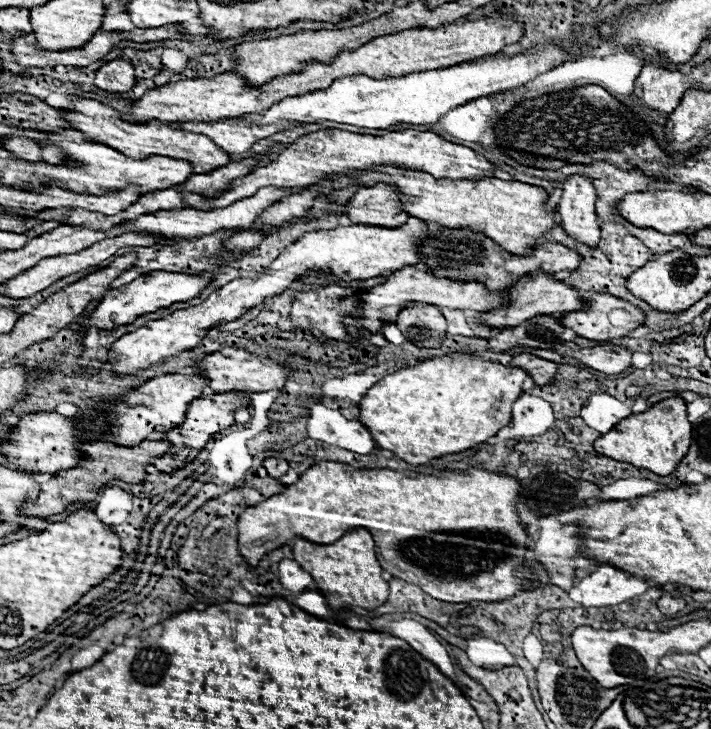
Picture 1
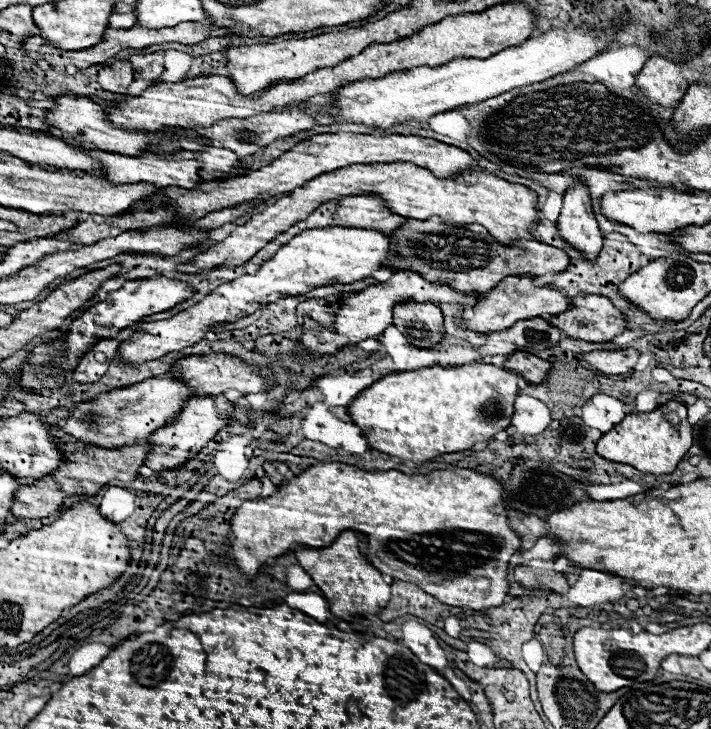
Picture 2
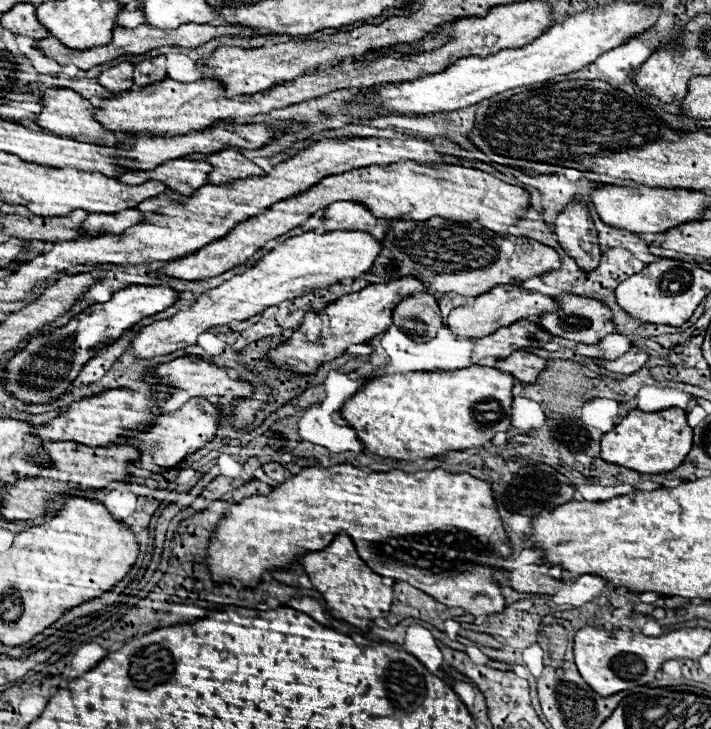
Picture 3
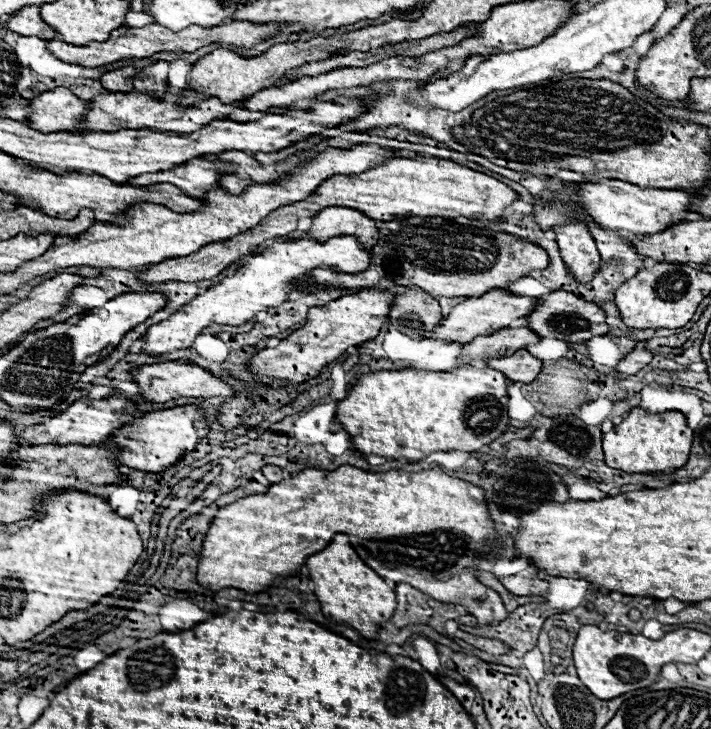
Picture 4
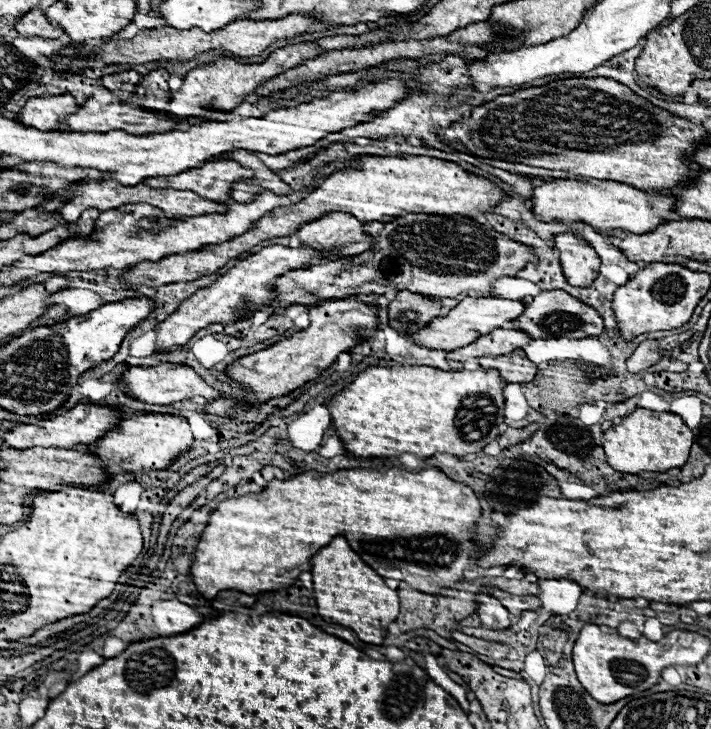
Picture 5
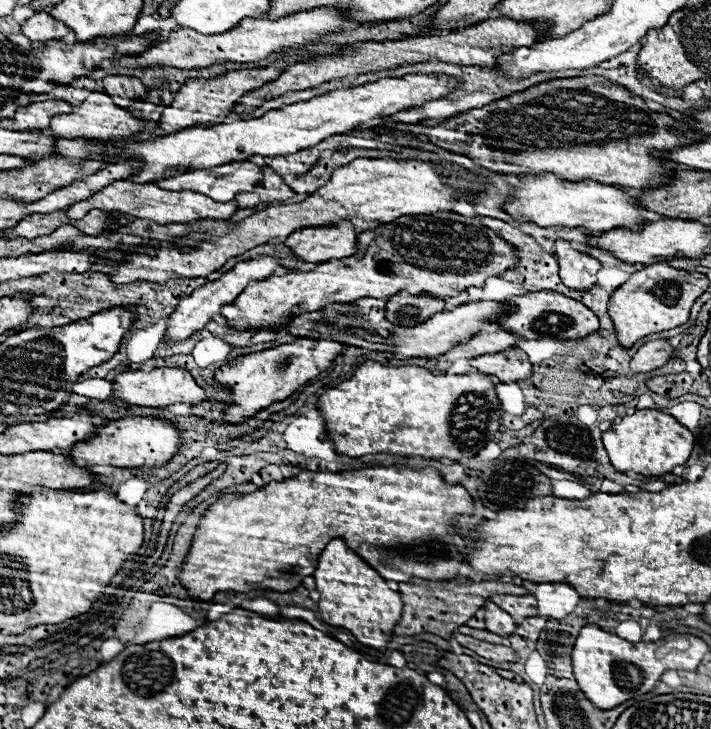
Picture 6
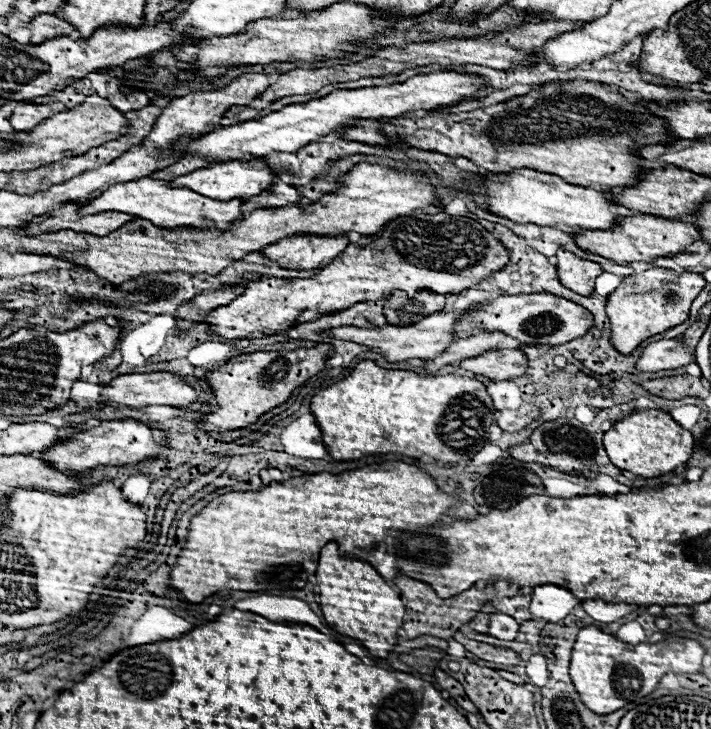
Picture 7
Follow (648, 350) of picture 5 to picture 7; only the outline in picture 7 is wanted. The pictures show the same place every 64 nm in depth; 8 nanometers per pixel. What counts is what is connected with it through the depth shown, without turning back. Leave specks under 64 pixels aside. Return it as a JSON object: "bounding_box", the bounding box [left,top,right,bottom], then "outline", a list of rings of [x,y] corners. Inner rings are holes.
{"bounding_box":[636,338,694,372],"outline":[[[664,338],[644,348],[642,358],[636,368],[642,372],[658,372],[658,370],[674,370],[694,362],[694,354],[680,338]]]}

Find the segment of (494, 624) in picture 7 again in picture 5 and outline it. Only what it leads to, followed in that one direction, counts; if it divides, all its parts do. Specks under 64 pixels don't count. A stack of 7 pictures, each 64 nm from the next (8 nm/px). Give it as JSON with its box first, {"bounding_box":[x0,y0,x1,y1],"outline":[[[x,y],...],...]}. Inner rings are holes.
{"bounding_box":[476,594,510,630],"outline":[[[476,594],[478,600],[478,616],[482,620],[484,628],[492,628],[492,630],[506,630],[510,628],[510,612],[490,594]]]}

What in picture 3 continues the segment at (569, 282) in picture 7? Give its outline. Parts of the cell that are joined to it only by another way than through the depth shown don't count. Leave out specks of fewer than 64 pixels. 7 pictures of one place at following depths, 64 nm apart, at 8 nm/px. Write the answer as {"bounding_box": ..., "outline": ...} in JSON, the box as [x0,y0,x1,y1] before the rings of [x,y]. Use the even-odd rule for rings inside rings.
{"bounding_box":[554,202,600,270],"outline":[[[584,202],[570,204],[554,222],[562,250],[574,258],[580,270],[594,270],[600,264],[600,246],[594,222]]]}

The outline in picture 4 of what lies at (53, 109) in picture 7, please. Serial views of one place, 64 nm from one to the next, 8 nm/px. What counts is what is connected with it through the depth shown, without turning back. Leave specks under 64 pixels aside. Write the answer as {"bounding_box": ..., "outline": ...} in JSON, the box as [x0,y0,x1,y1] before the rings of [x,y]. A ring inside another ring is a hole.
{"bounding_box":[26,88,88,132],"outline":[[[56,88],[36,96],[30,100],[30,108],[26,120],[40,132],[86,132],[78,124],[88,106],[68,88]]]}

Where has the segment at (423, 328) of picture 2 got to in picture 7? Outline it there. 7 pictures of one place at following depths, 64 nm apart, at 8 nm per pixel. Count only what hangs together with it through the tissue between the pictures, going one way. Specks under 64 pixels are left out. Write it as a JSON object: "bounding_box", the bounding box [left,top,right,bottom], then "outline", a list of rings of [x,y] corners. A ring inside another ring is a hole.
{"bounding_box":[384,292,444,324],"outline":[[[392,292],[384,302],[384,316],[388,318],[388,324],[414,324],[416,320],[422,320],[424,316],[430,316],[434,312],[440,312],[444,308],[444,296],[434,292],[418,292],[414,298],[408,298],[406,292]]]}

